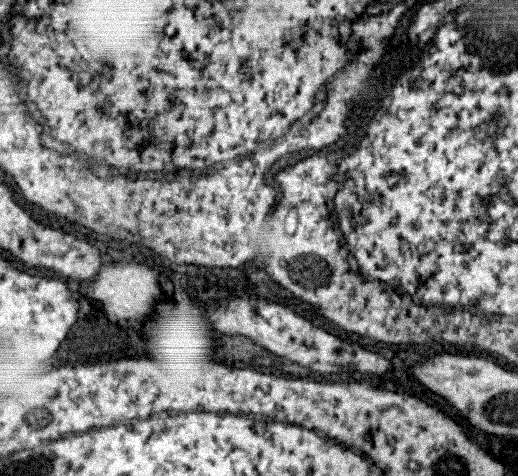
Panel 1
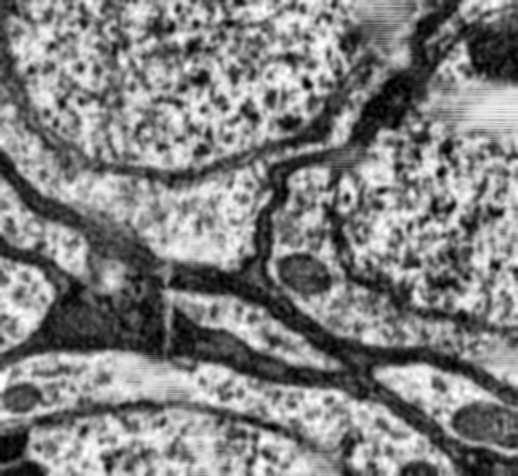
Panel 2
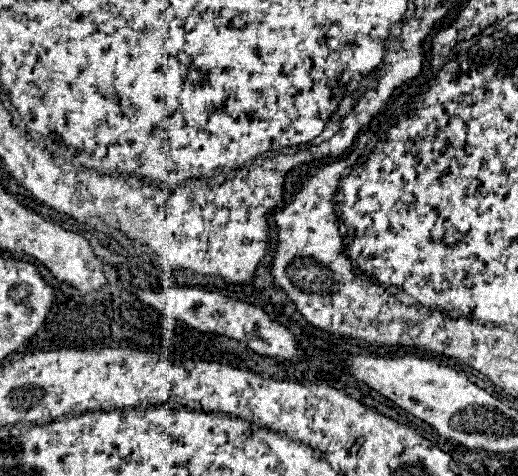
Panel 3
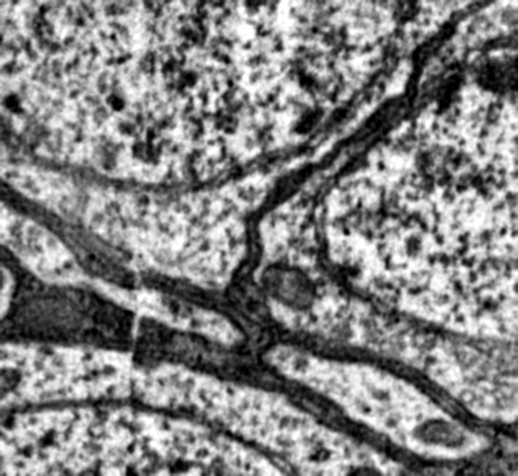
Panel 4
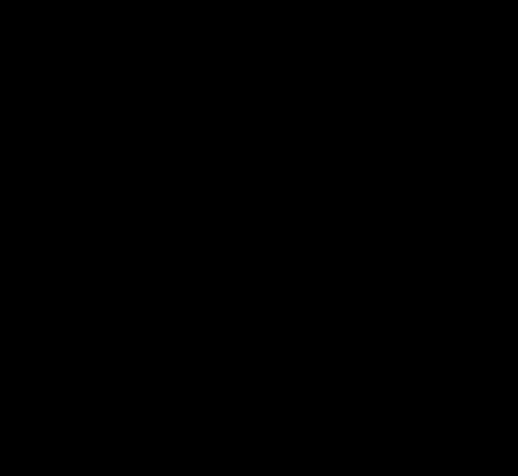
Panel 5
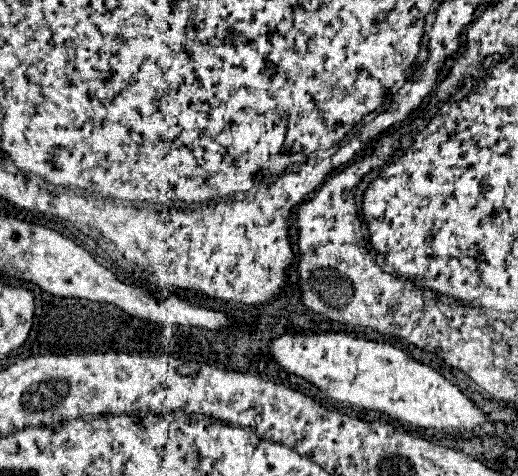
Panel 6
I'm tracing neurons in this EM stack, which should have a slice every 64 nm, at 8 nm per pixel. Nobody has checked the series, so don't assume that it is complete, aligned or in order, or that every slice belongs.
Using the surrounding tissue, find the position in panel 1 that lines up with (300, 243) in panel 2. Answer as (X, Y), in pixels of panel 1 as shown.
(310, 242)

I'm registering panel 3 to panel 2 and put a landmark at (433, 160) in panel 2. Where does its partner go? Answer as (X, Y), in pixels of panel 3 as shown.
(433, 160)

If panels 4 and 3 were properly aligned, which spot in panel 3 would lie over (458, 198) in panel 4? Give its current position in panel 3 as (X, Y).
(482, 183)

